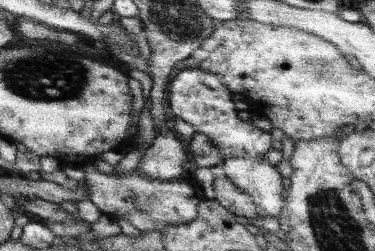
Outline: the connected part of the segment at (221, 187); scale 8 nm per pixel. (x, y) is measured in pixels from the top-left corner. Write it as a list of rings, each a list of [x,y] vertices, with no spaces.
[[[215,176],[213,187],[215,191],[214,199],[225,209],[228,209],[229,213],[249,219],[257,218],[257,208],[253,200],[250,199],[249,194],[241,191],[232,181],[229,181],[227,176]]]

